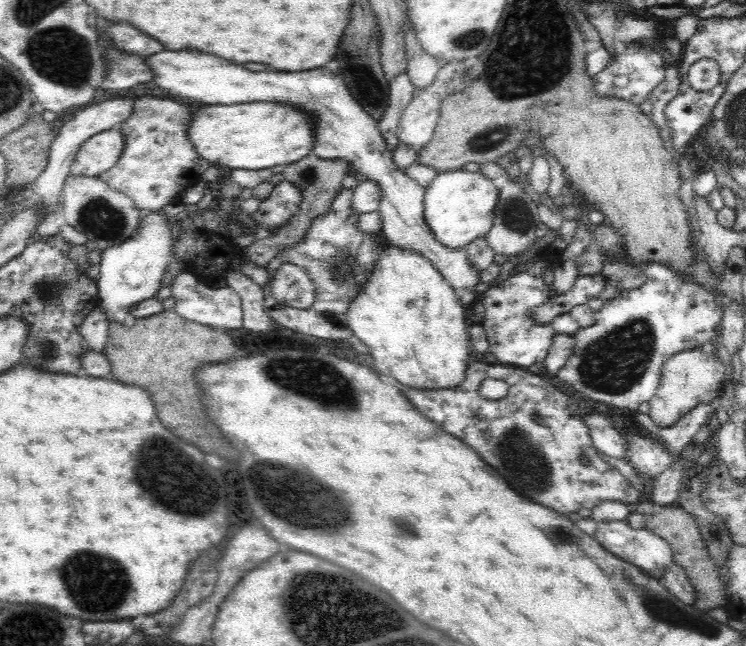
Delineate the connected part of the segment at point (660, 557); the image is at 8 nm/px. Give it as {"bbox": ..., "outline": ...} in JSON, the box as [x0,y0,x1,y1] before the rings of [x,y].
{"bbox":[594,519,674,583],"outline":[[[626,519],[622,522],[600,522],[594,534],[598,544],[602,545],[610,554],[616,555],[620,560],[633,564],[634,567],[640,569],[642,575],[650,577],[662,583],[665,571],[674,563],[673,550],[671,546],[650,529],[636,530],[626,525]]]}

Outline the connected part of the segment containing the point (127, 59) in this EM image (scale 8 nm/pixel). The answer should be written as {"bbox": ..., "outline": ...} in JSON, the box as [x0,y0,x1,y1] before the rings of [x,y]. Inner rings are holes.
{"bbox":[98,50,154,93],"outline":[[[108,50],[106,57],[112,63],[112,70],[102,83],[98,84],[100,90],[115,93],[142,83],[153,84],[154,71],[150,69],[145,57],[123,54],[119,50],[112,50],[112,52]]]}

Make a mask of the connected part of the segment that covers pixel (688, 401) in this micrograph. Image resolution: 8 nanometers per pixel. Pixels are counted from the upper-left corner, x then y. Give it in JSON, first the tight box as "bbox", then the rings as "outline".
{"bbox":[648,348,726,426],"outline":[[[701,348],[677,352],[664,359],[656,392],[648,401],[649,416],[661,426],[670,426],[686,416],[698,404],[710,404],[725,386],[726,364],[717,355],[707,355]]]}

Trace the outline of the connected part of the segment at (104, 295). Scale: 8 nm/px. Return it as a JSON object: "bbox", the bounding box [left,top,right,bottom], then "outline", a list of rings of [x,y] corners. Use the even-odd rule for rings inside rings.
{"bbox":[96,211,173,323],"outline":[[[141,211],[136,232],[120,244],[109,246],[100,252],[99,278],[96,281],[99,305],[110,321],[129,323],[134,320],[127,313],[130,306],[152,298],[160,289],[160,280],[166,266],[173,258],[173,234],[170,219],[161,211]]]}

